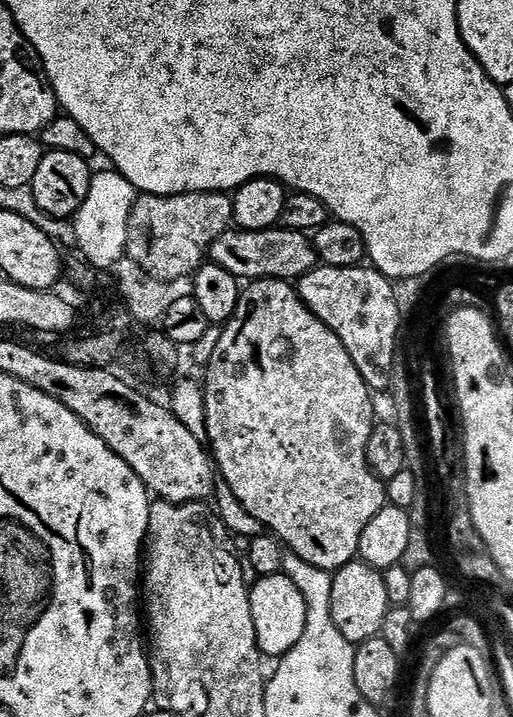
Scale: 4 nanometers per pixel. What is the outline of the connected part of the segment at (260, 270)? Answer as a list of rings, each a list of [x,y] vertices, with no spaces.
[[[279,226],[270,230],[242,232],[229,230],[224,232],[212,244],[211,263],[230,270],[237,280],[251,282],[254,280],[286,280],[298,282],[318,266],[316,246],[311,235]]]

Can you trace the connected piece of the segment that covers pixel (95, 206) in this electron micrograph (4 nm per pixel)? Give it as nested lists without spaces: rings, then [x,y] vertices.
[[[106,168],[104,172],[93,173],[86,202],[72,221],[76,230],[77,251],[97,271],[108,272],[127,255],[129,230],[137,195],[136,188],[120,172]]]

